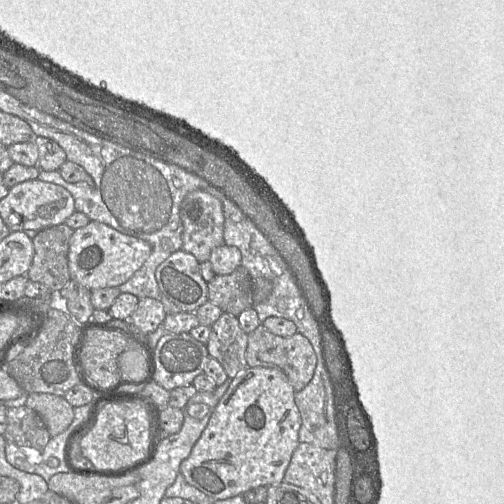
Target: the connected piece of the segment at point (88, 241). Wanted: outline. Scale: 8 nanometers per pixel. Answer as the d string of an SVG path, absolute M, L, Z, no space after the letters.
M90 221L85 227L73 231L69 242L68 268L70 278L90 291L109 287L119 287L144 264L151 254L151 246L136 237L119 232L107 224Z

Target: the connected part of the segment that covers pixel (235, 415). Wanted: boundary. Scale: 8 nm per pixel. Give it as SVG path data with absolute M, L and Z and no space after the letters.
M247 367L240 372L231 380L190 455L180 464L185 480L214 500L283 482L299 444L301 416L295 393L279 370Z

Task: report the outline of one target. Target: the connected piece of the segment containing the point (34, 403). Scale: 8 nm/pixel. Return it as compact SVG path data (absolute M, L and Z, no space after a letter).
M30 393L25 405L40 415L51 437L64 432L74 419L74 407L63 396Z

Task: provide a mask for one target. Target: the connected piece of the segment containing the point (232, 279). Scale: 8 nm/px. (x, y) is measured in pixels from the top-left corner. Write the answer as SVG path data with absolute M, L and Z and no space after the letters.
M239 266L230 274L215 275L215 277L208 282L208 301L219 307L223 313L230 314L237 317L249 308L253 308L253 279L248 271Z

